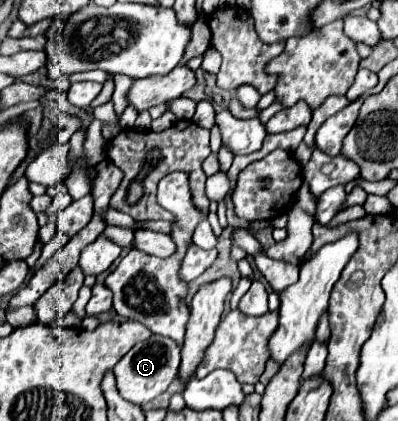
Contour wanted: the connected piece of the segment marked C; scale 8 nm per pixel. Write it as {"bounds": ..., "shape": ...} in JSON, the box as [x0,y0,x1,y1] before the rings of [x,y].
{"bounds":[113,335,181,405],"shape":[[[151,335],[147,341],[137,343],[113,369],[117,391],[121,393],[121,397],[135,405],[143,405],[155,399],[157,395],[161,395],[179,373],[179,363],[181,363],[179,353],[181,347],[173,339],[161,335]]]}

